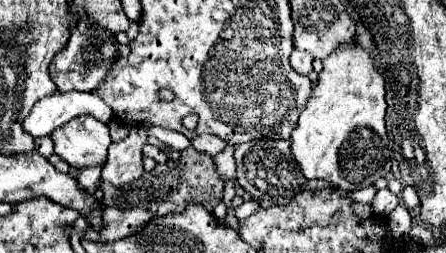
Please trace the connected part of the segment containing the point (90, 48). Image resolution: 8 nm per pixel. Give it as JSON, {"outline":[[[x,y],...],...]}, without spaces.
{"outline":[[[78,23],[72,29],[72,37],[68,45],[56,53],[56,59],[52,59],[50,65],[50,77],[56,83],[56,89],[60,93],[66,91],[86,91],[92,93],[100,81],[108,75],[108,69],[116,57],[116,37],[108,37],[104,29],[96,29],[92,23]]]}

